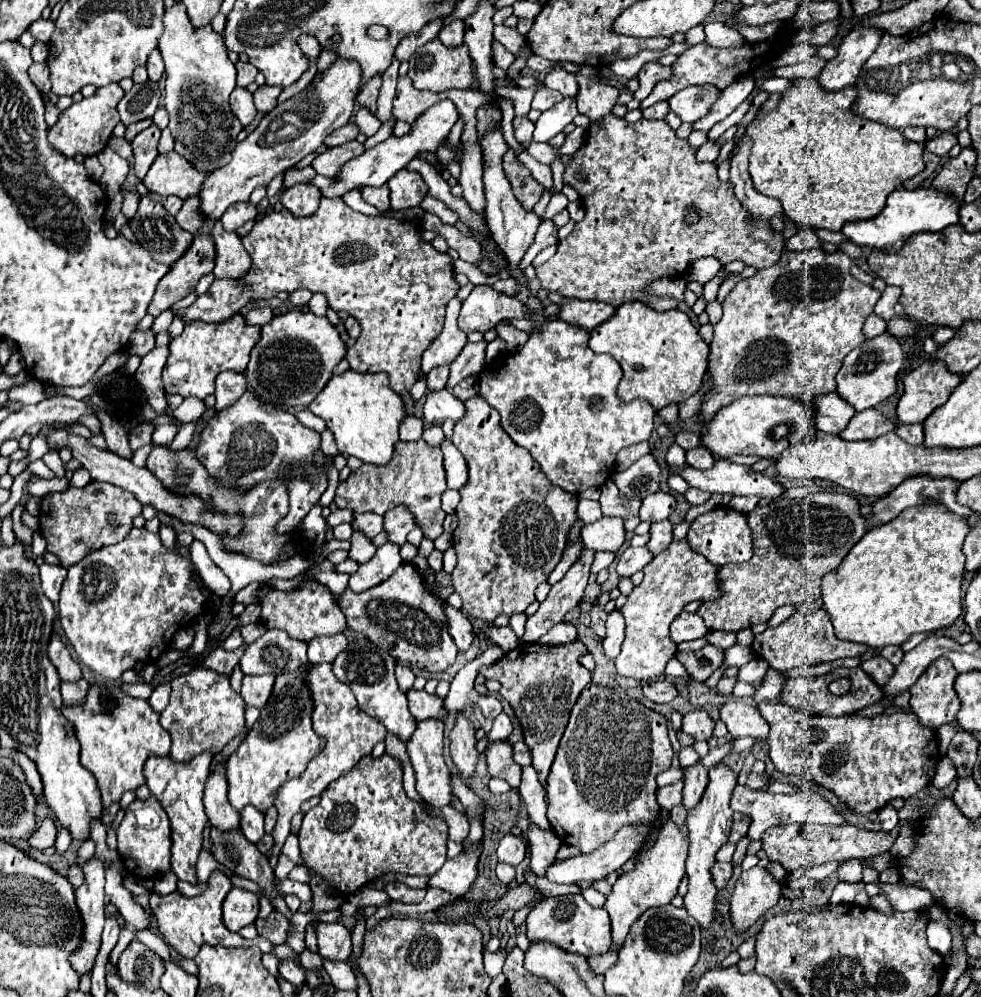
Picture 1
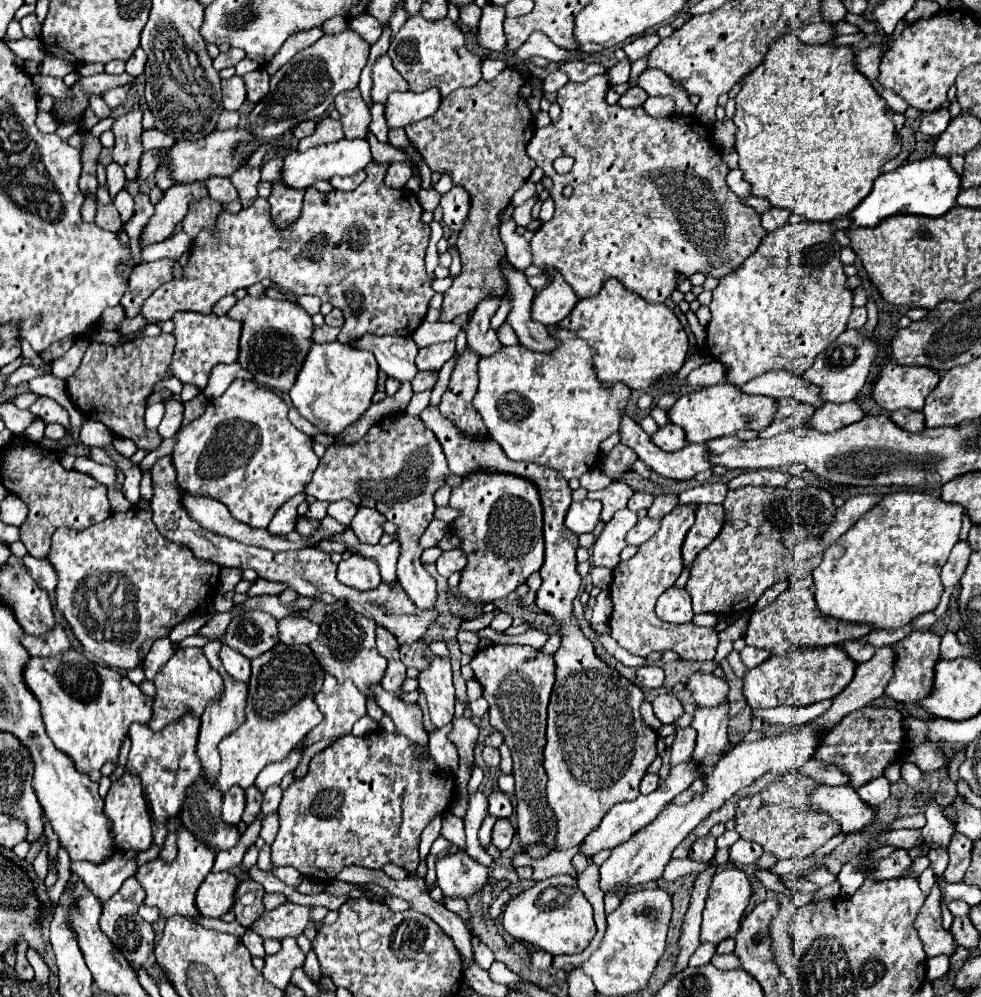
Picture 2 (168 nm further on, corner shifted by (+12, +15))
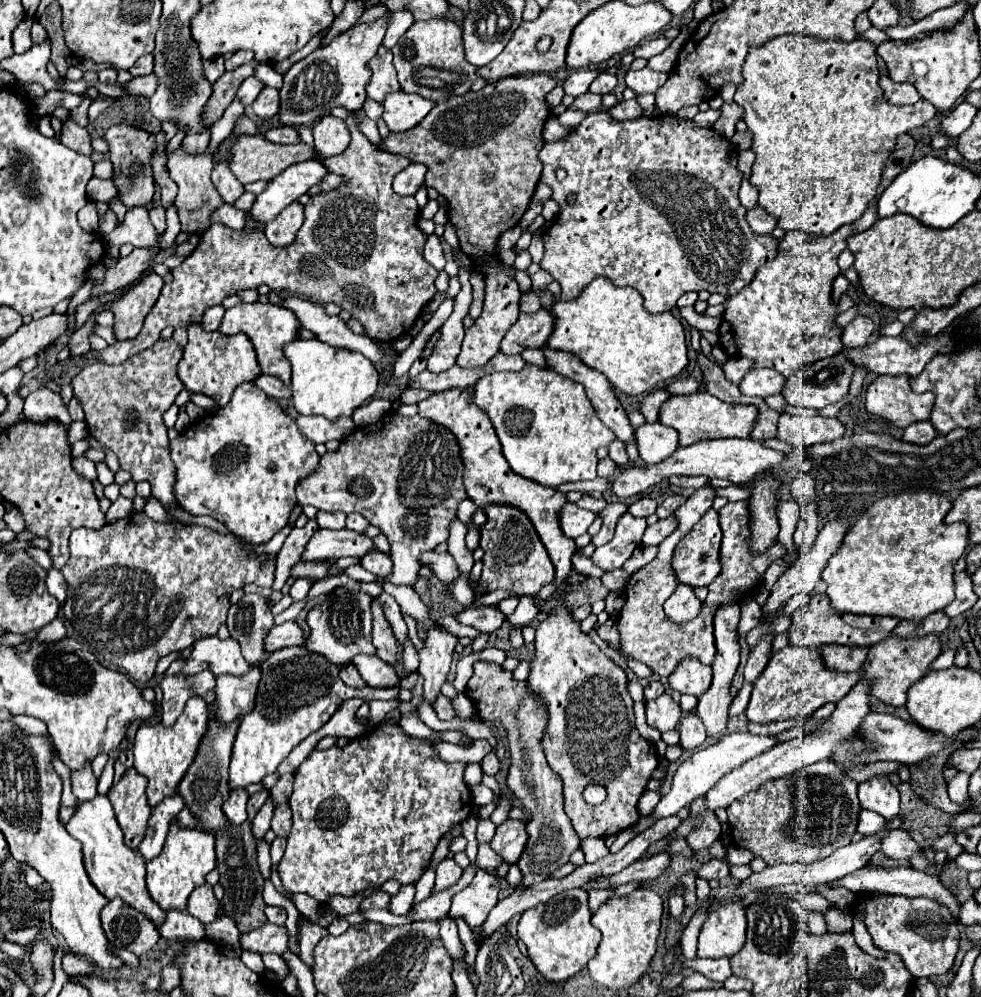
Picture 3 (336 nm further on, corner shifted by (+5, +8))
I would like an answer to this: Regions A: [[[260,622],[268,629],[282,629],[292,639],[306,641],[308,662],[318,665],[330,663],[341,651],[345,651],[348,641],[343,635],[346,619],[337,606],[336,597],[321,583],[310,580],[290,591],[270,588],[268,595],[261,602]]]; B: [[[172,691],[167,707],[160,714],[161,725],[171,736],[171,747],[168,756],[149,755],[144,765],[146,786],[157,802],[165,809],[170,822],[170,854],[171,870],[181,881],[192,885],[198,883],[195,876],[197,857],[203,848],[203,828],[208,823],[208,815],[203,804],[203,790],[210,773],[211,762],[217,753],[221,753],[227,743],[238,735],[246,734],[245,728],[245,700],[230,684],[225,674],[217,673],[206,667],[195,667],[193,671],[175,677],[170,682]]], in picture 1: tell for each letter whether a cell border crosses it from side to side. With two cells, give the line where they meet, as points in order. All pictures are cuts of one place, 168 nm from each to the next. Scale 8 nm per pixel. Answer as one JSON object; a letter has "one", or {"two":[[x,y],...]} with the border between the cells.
{"A":{"two":[[342,633],[316,636],[306,642]]},"B":{"two":[[214,755],[208,750],[203,750],[186,762],[179,762],[167,756]]}}

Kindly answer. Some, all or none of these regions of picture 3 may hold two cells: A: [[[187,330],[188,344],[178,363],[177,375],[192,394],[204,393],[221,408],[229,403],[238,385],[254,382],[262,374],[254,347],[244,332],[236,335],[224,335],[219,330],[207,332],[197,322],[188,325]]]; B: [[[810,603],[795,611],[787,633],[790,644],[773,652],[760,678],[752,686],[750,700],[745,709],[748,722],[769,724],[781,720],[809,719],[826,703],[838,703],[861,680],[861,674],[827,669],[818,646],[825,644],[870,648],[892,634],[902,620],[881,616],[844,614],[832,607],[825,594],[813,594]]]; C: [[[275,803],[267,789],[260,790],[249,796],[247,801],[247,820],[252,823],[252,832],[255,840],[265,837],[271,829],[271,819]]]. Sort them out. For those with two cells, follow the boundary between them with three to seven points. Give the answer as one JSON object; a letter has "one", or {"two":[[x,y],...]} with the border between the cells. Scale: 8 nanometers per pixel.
{"A":"one","B":{"two":[[788,644],[802,647],[816,648]]},"C":{"two":[[269,794],[260,808],[252,821]]}}

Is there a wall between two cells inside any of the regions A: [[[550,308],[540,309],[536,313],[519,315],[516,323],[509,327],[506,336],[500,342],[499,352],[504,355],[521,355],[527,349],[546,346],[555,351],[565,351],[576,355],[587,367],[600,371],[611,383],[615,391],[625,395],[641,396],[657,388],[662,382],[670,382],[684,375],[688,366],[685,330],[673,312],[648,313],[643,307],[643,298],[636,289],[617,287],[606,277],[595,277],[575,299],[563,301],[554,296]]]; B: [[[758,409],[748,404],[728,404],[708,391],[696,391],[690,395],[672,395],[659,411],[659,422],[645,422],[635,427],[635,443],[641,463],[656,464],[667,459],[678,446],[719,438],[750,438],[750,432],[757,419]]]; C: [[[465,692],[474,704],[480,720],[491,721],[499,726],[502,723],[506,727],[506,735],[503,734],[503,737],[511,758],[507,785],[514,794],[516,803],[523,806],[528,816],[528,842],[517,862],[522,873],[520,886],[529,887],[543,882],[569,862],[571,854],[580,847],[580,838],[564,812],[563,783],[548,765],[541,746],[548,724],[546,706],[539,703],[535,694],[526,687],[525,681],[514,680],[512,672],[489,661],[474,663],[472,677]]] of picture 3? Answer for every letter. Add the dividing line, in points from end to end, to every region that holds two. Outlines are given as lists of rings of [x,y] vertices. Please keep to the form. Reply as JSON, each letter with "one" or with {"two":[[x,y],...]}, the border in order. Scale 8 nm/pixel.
{"A":{"two":[[549,308],[549,312],[553,317],[553,328],[545,340],[545,345]]},"B":{"two":[[658,422],[670,426],[677,432],[677,443],[679,445]]},"C":"one"}

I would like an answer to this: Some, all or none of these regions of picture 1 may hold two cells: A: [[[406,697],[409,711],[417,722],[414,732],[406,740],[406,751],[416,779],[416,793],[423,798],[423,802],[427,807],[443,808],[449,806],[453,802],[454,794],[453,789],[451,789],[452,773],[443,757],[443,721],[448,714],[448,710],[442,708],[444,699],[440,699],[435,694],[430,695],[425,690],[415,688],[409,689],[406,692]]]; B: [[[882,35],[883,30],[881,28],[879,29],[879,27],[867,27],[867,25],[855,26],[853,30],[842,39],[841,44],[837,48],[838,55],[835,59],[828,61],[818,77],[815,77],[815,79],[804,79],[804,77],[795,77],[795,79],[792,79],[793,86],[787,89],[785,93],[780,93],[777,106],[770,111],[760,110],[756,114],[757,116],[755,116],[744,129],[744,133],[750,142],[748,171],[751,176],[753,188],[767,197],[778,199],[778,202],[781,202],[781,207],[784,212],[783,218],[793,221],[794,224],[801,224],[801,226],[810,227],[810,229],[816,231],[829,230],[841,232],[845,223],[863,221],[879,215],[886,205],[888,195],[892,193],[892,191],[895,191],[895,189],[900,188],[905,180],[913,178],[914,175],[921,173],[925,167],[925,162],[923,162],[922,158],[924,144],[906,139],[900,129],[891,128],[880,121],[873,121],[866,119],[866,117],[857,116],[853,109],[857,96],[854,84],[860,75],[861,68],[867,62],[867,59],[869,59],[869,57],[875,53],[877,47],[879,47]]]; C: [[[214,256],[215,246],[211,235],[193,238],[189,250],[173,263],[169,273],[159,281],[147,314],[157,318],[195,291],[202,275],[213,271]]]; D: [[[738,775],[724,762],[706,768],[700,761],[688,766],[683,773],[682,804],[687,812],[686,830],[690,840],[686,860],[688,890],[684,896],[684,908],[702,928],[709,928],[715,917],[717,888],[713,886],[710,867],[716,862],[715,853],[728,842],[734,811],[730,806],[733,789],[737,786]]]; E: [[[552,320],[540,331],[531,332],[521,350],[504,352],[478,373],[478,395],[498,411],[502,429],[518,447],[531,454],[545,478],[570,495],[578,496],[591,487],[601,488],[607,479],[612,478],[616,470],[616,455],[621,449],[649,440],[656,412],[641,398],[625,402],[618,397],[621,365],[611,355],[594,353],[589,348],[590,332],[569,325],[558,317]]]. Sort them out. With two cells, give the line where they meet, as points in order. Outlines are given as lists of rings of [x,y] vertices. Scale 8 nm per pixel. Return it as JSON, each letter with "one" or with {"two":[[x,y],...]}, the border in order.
{"A":{"two":[[416,721],[430,716],[437,716],[442,722]]},"B":{"two":[[818,77],[818,82],[827,90],[837,90],[843,86],[853,85]]},"C":"one","D":{"two":[[708,768],[706,787],[700,799],[688,810]]},"E":"one"}

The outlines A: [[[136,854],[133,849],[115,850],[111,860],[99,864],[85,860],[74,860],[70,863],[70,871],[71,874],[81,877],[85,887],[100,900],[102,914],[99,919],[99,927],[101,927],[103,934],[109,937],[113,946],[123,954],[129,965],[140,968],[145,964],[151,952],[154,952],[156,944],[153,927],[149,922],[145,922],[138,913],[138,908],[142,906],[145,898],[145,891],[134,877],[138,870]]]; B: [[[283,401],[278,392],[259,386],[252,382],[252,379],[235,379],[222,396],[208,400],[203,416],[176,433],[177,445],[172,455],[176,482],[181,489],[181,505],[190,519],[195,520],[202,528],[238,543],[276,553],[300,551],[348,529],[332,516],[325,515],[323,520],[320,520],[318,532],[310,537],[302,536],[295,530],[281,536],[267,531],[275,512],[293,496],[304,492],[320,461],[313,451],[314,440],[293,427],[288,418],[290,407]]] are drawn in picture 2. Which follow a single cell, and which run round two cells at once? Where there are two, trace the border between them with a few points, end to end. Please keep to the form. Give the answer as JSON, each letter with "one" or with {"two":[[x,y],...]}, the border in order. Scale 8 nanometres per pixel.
{"A":{"two":[[133,876],[131,875],[102,905]]},"B":{"two":[[181,489],[194,494],[209,495],[217,499],[236,519],[252,527],[265,529]]}}

